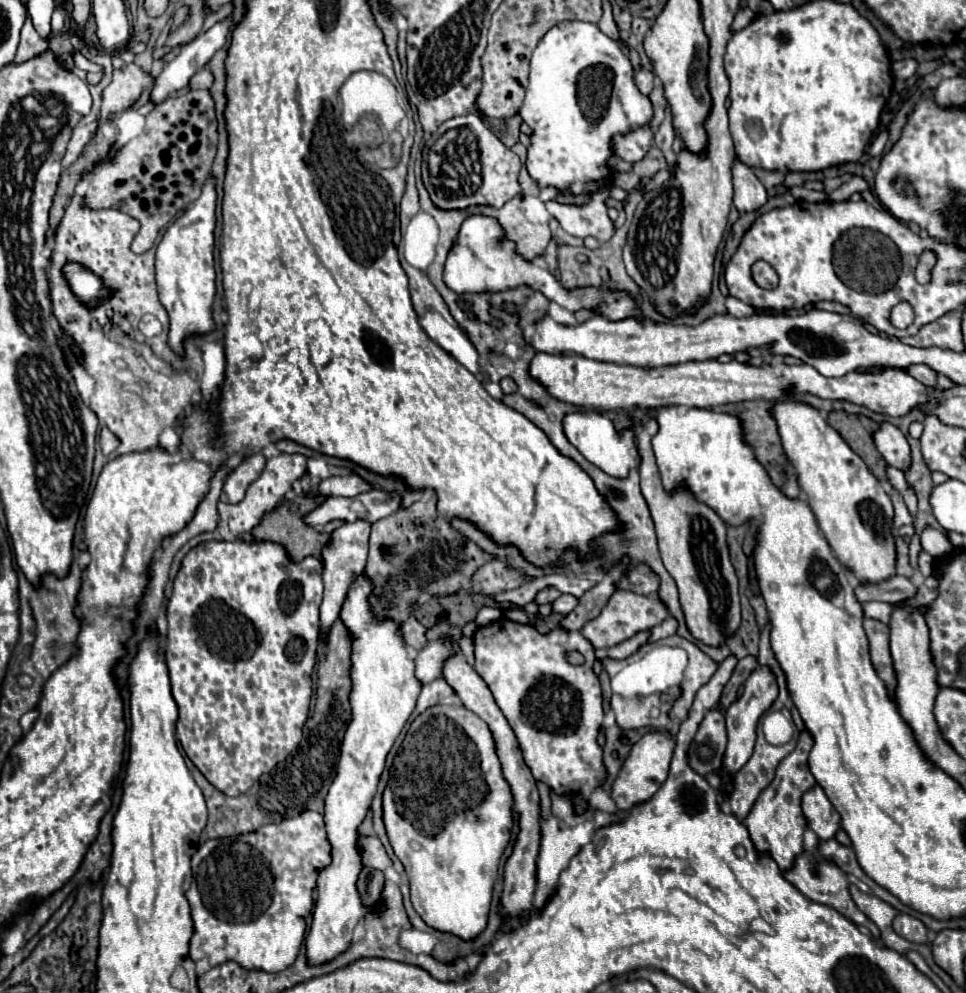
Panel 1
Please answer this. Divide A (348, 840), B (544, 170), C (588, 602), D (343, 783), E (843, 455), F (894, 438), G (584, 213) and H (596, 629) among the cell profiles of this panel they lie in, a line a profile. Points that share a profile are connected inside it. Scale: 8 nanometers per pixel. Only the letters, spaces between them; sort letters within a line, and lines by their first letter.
A D
B
C
E
F
G
H

